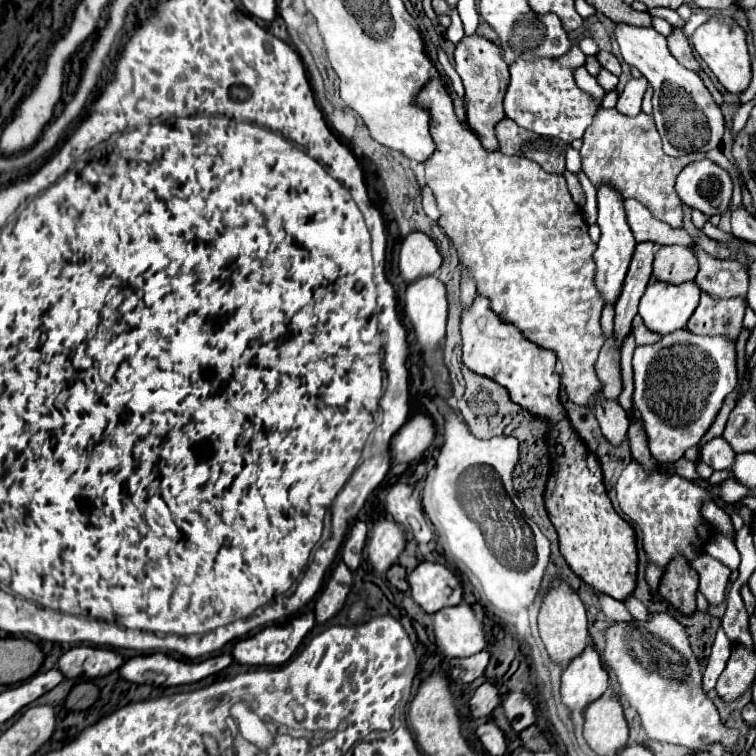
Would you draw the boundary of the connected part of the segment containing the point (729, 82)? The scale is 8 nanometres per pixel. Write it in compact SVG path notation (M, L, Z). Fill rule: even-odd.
M722 15L712 17L708 23L700 25L694 31L692 45L694 45L696 53L702 57L702 61L706 61L710 71L716 75L716 79L722 83L722 87L728 93L746 91L746 87L750 85L750 79L752 79L750 55L748 55L748 49L746 49L746 33L736 21L732 21L728 17L722 17Z

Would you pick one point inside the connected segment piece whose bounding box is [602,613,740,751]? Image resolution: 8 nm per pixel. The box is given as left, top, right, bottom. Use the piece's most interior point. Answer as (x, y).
(658, 673)

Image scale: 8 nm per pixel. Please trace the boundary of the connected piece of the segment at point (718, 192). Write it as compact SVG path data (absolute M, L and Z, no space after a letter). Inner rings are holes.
M710 159L690 163L676 181L676 193L684 205L704 215L722 215L730 207L734 181Z

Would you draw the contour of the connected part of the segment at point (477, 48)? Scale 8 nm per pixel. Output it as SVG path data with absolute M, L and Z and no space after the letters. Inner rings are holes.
M470 35L470 37L464 37L456 45L454 59L456 59L456 71L464 83L464 107L466 107L468 125L478 135L482 147L486 147L488 151L496 151L498 139L496 139L494 127L498 121L506 117L502 99L504 99L504 91L510 79L508 65L502 59L502 51L492 41L478 37L478 35Z

